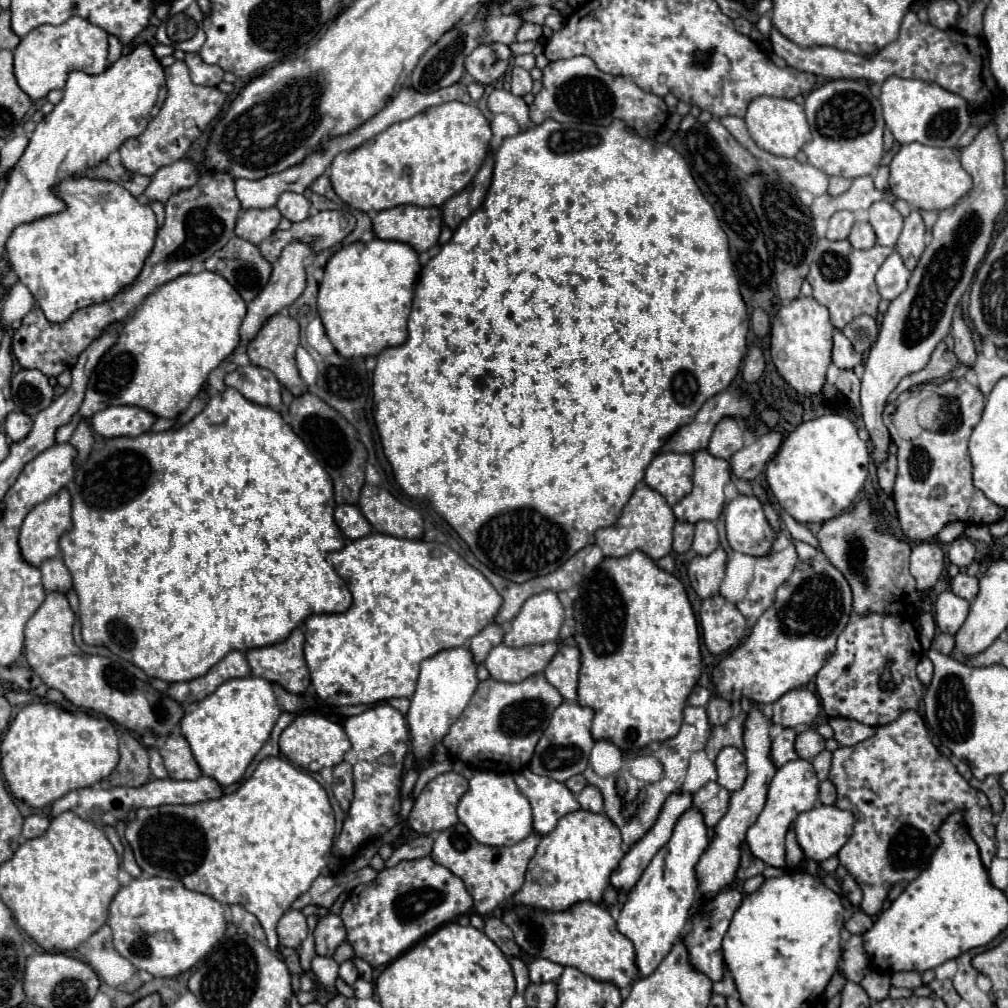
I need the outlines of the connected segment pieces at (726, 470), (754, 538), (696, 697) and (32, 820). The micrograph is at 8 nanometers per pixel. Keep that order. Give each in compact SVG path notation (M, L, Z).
M708 451L694 453L694 489L674 505L676 521L716 521L724 509L724 485L730 481L730 467Z
M738 495L726 507L726 537L734 551L762 557L774 541L774 533L756 497Z
M698 685L698 687L694 687L688 703L690 703L690 705L706 705L706 703L710 701L710 697L712 697L712 691Z
M30 815L30 817L24 821L22 835L24 835L26 839L36 839L36 837L40 837L40 835L46 833L48 825L50 825L48 817L44 817L44 815Z

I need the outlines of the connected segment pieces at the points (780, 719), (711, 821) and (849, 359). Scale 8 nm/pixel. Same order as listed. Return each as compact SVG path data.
M792 689L774 703L772 721L782 727L810 727L820 713L818 697L808 689Z
M708 783L700 791L692 795L694 805L704 813L704 821L708 827L716 827L716 823L724 817L728 811L728 801L730 801L730 791L724 789L718 783Z
M840 330L833 334L832 363L836 363L840 369L854 369L862 363L862 355L854 351L852 343Z

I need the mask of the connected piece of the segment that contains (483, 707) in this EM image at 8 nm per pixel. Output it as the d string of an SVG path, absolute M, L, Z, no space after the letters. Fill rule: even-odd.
M536 673L520 683L486 679L478 685L468 707L450 727L442 743L454 757L470 767L494 773L516 773L528 767L536 741L548 727L548 717L552 717L556 705L562 701L562 695L546 681L544 673Z

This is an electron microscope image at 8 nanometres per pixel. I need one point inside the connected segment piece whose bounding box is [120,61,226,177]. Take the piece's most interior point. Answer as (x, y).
(188, 107)

